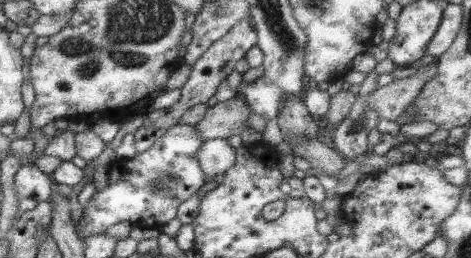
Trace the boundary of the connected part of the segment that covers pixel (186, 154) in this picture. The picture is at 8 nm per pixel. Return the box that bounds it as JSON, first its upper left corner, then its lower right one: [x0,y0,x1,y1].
[74,123,205,238]

